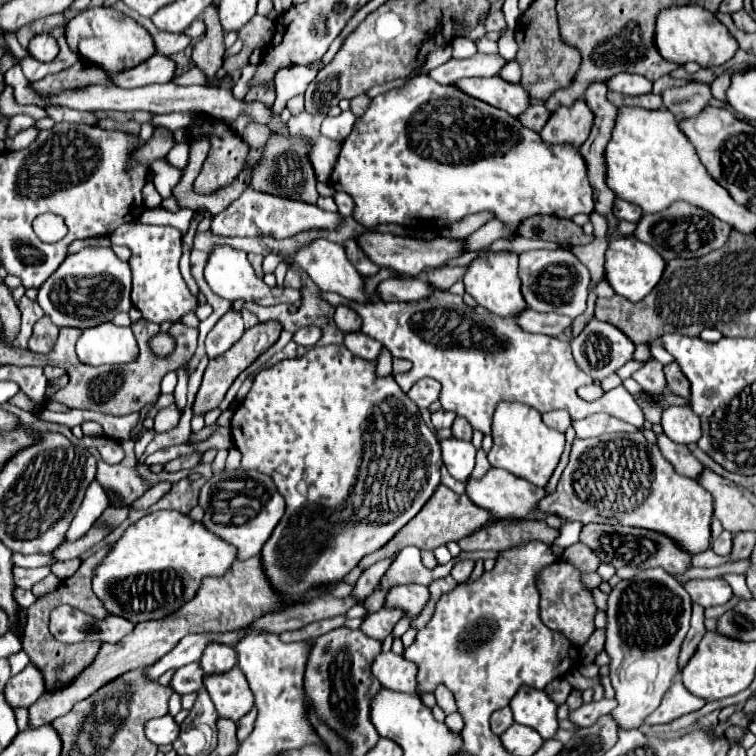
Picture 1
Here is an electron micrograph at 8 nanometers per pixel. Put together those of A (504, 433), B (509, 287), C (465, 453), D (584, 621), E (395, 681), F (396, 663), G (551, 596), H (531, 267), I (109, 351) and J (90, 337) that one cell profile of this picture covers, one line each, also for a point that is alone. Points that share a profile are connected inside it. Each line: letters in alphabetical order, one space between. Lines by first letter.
A
B
C
D G
E F
H
I J

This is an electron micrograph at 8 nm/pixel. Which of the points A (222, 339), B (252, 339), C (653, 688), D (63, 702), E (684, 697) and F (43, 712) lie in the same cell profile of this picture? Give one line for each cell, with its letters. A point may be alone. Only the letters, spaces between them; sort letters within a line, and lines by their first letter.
A
B
C
D F
E

